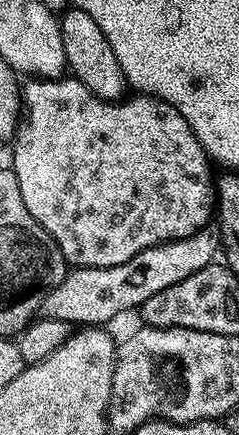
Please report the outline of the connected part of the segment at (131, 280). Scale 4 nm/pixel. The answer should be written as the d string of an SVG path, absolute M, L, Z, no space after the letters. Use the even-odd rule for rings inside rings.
M216 222L205 225L188 239L170 240L141 251L120 266L71 269L54 287L39 308L45 319L64 321L71 326L102 326L116 316L135 308L168 286L182 282L197 270L213 263L219 255L222 229Z

